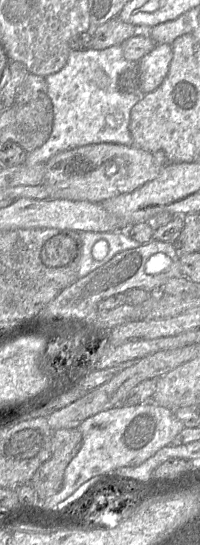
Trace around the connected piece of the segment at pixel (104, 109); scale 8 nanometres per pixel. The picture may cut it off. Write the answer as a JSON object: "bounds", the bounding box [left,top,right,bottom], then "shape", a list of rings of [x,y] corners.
{"bounds":[25,45,145,166],"shape":[[[121,45],[111,46],[104,50],[71,51],[66,65],[57,73],[45,77],[46,95],[50,98],[53,111],[53,129],[49,139],[39,148],[28,153],[25,166],[45,164],[51,157],[77,147],[90,144],[122,144],[133,146],[133,138],[129,130],[131,109],[145,94],[125,93],[119,89],[119,76],[133,67],[133,63],[125,59]]]}

